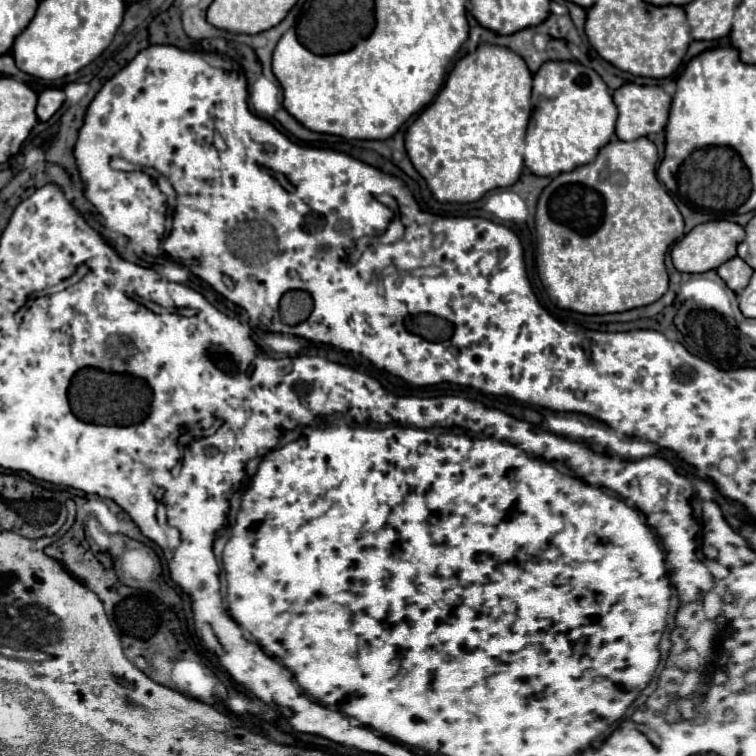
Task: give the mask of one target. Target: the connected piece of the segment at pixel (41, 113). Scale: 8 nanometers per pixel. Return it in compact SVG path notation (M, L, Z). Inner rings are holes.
M46 88L38 94L38 106L36 114L42 122L46 122L64 102L64 92L60 88Z

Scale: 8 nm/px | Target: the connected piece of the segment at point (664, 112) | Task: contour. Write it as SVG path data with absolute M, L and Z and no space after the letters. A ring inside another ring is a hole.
M624 84L614 92L618 106L616 136L636 140L640 136L662 132L668 120L670 96L660 86Z

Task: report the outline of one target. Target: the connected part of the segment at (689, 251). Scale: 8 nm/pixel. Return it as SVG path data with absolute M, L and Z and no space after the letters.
M710 220L706 224L698 224L692 228L682 240L678 240L672 248L672 262L680 272L708 272L724 264L726 260L737 255L737 247L745 241L745 226L730 220Z

